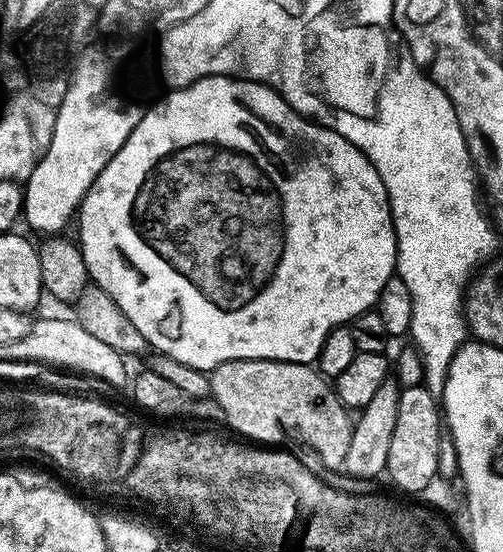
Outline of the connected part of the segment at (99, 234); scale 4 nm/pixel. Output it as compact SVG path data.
M211 74L208 78L197 80L188 86L180 86L170 92L172 94L165 95L163 99L160 97L144 113L143 118L125 140L123 147L111 157L109 164L105 164L105 168L97 175L95 183L89 187L87 195L83 197L83 204L77 212L77 223L79 222L77 242L82 247L90 281L109 292L113 296L113 300L117 300L121 312L125 312L125 316L133 324L133 328L137 328L137 332L141 332L141 336L145 336L148 347L152 351L173 356L173 360L181 360L181 364L189 364L189 368L210 372L229 360L241 360L242 358L271 358L275 362L314 363L319 357L321 344L325 344L325 336L329 336L329 332L333 328L346 326L354 322L358 314L364 314L366 310L372 309L378 303L379 294L385 288L385 284L396 273L397 244L395 242L395 225L391 219L391 201L387 198L387 189L377 168L352 142L345 140L345 136L329 129L328 126L320 126L318 122L310 118L304 118L285 101L278 90L273 90L270 86L263 85L262 82L253 82L238 76Z

